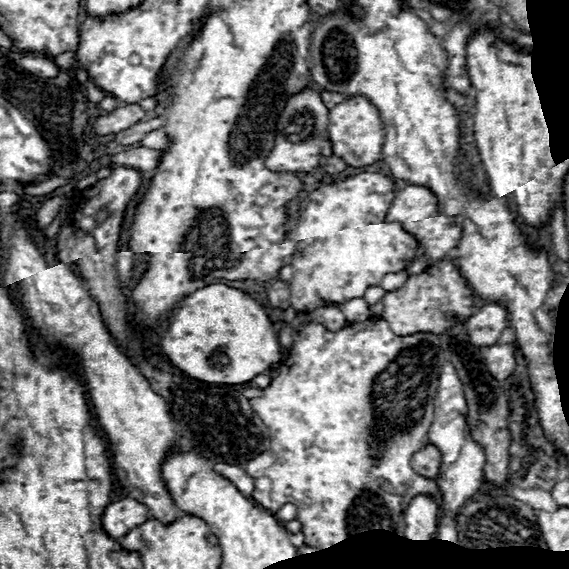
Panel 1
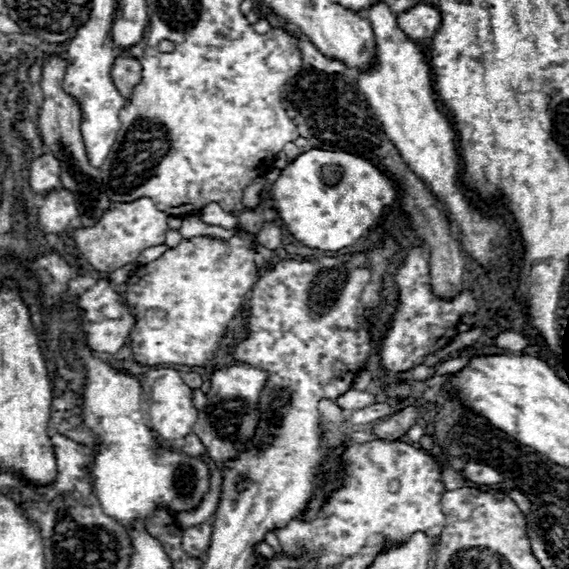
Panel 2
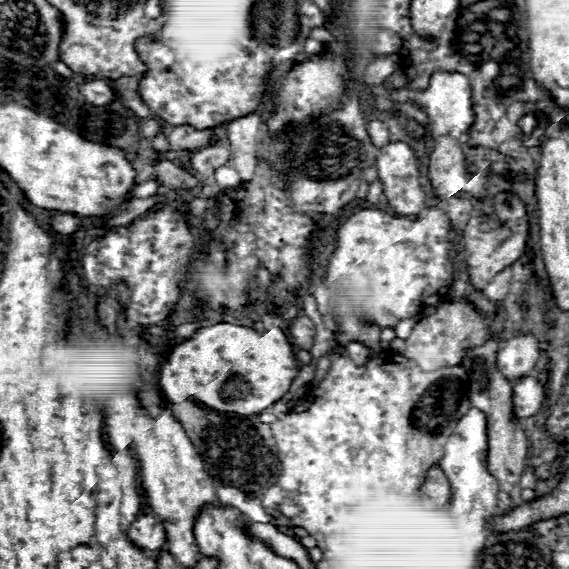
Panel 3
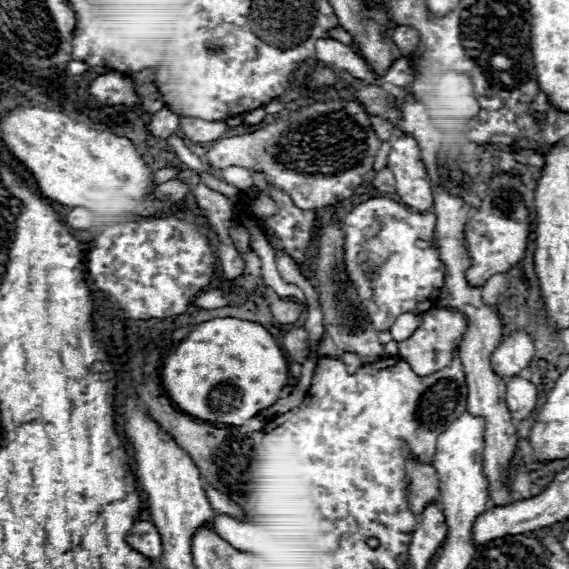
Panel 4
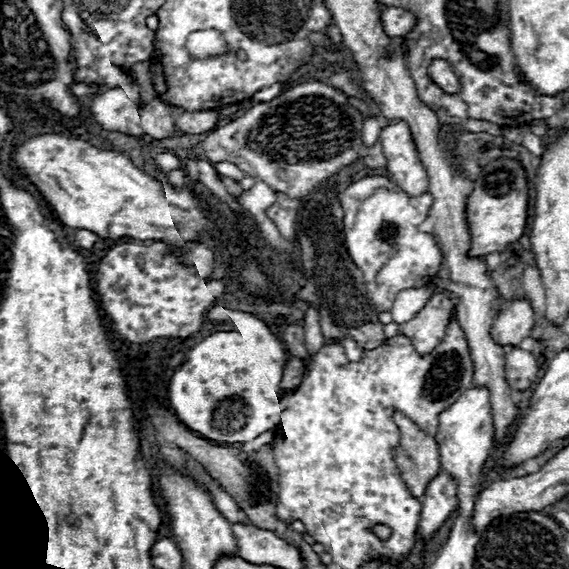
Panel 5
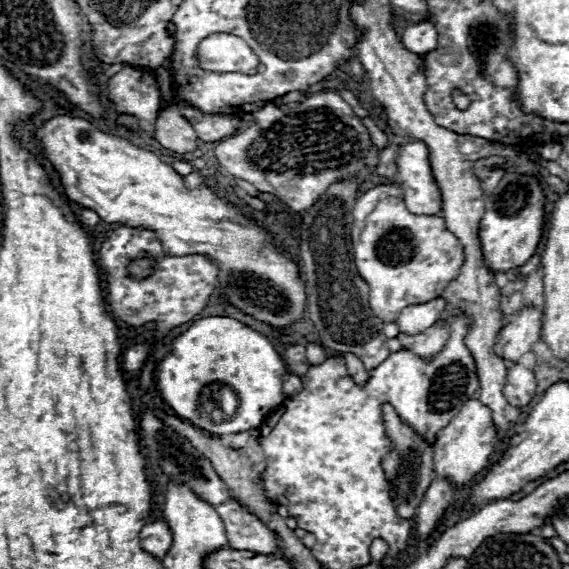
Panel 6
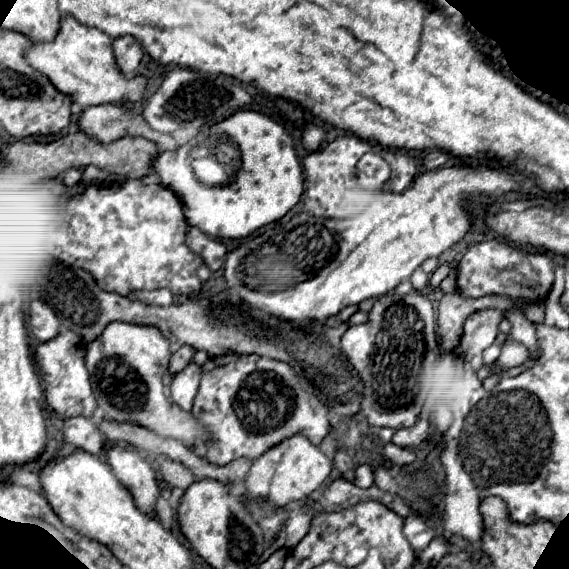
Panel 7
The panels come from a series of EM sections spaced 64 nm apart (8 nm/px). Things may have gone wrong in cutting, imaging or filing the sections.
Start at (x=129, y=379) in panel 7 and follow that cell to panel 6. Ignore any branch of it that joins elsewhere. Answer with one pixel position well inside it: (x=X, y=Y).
(x=324, y=451)

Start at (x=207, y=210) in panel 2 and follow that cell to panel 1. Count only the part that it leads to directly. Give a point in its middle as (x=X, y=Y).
(x=332, y=318)

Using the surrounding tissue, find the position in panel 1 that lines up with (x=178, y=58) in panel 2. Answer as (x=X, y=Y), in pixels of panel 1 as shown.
(x=371, y=474)

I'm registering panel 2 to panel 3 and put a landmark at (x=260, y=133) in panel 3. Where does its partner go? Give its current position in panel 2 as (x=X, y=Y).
(x=311, y=441)

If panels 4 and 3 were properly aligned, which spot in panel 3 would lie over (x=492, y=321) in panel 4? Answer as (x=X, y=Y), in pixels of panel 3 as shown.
(x=499, y=315)

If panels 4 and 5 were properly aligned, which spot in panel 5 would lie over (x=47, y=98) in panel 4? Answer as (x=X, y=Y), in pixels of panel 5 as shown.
(x=43, y=121)

